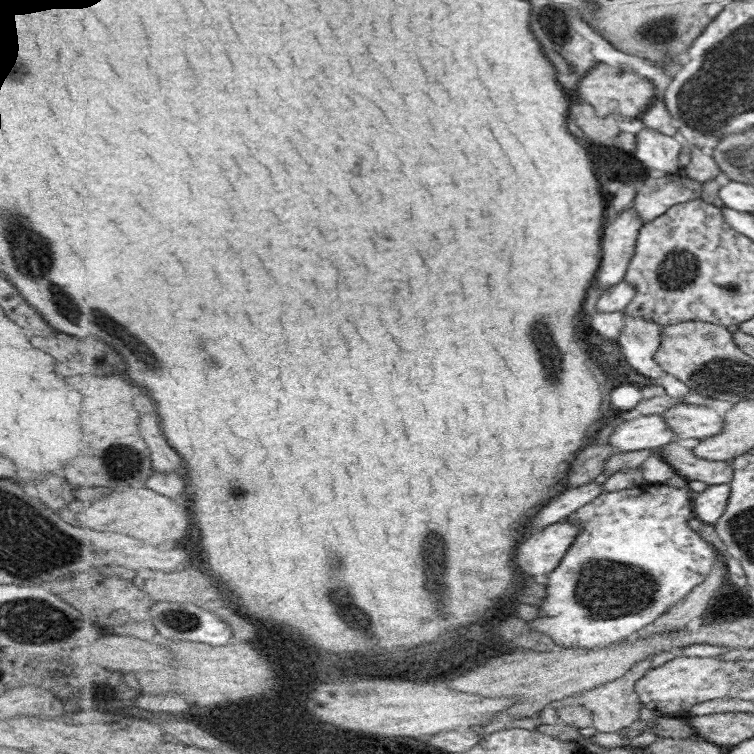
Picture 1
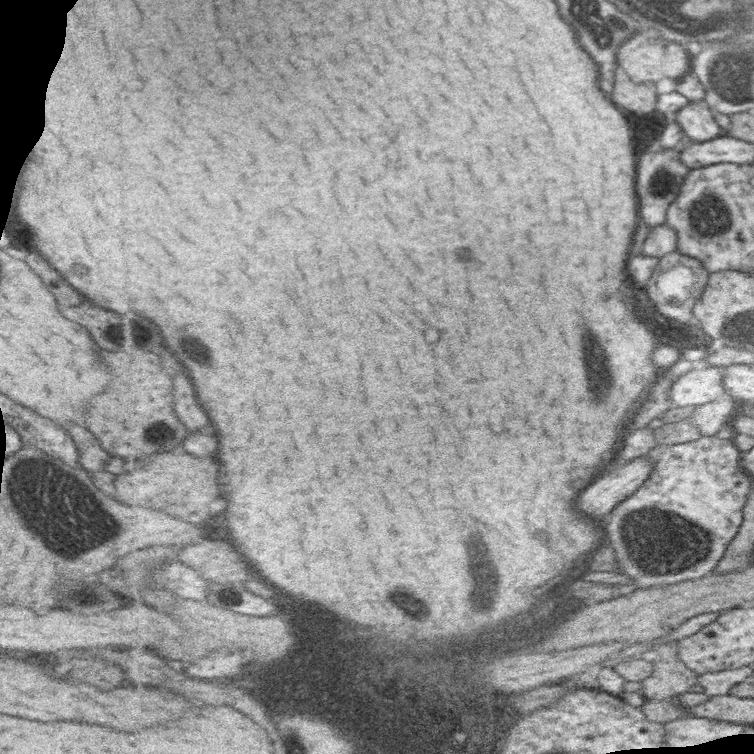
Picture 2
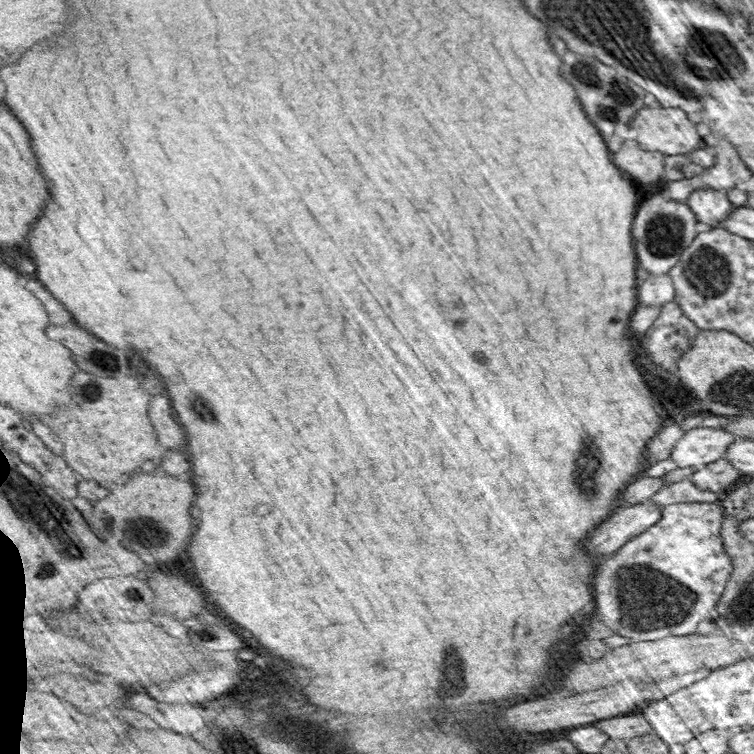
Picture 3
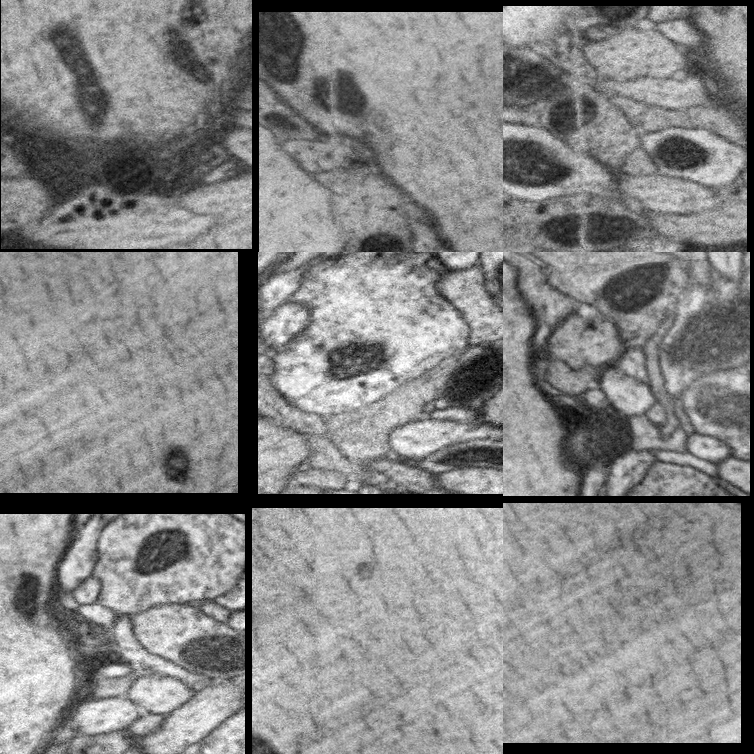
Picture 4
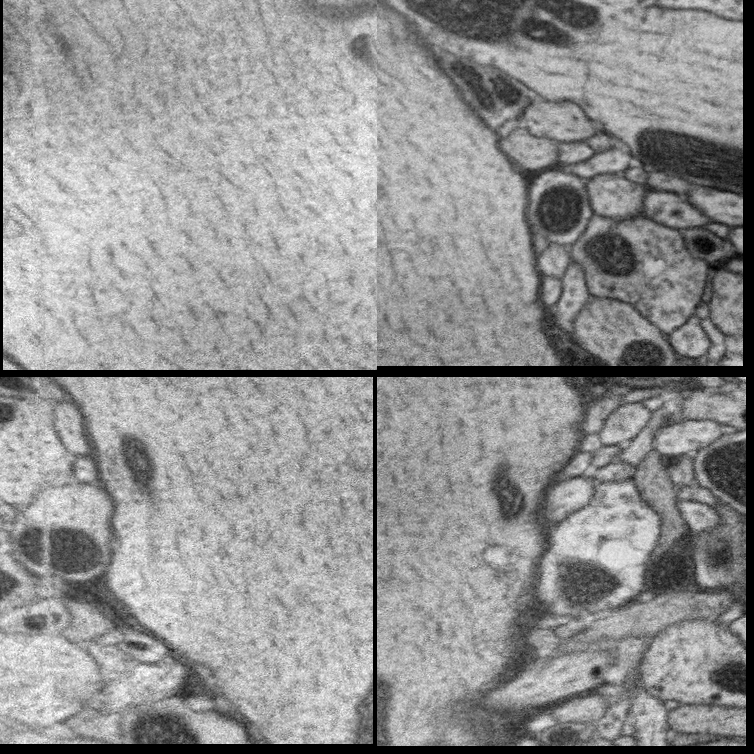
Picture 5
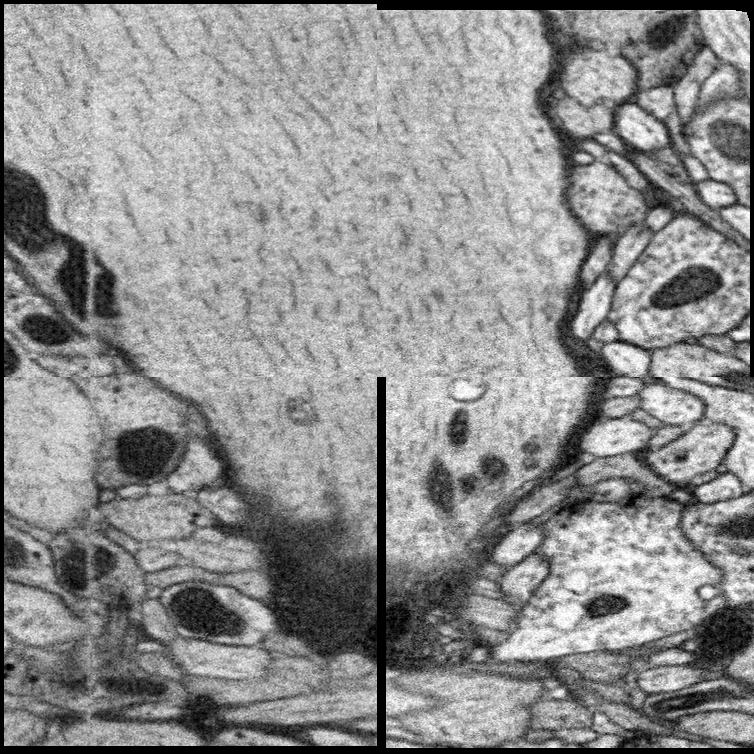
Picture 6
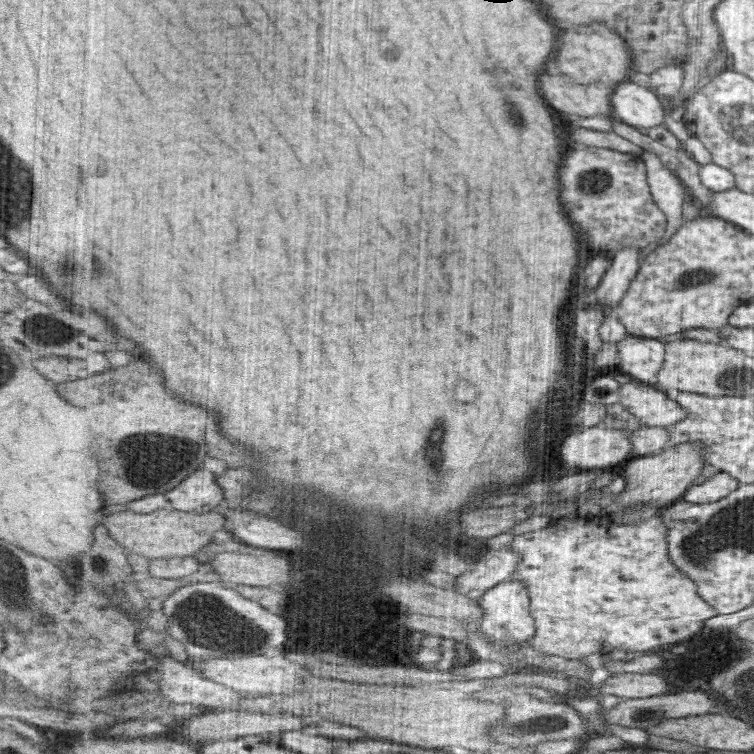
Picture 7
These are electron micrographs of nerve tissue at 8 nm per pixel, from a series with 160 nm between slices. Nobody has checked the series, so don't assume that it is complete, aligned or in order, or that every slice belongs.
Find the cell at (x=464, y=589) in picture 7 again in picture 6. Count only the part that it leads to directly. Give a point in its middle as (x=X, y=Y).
(x=517, y=547)

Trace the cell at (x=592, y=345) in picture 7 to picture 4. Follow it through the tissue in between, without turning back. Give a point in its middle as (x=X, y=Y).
(x=82, y=560)

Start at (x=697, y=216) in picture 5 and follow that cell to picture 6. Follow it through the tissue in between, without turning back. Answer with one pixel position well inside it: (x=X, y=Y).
(x=628, y=249)

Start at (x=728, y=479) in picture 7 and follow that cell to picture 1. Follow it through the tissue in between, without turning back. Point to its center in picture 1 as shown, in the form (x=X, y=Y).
(x=710, y=506)

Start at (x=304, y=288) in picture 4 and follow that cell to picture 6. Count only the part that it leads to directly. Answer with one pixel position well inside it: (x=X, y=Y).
(x=623, y=575)

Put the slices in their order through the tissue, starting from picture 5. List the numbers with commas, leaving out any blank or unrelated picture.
5, 3, 2, 1, 4, 6, 7

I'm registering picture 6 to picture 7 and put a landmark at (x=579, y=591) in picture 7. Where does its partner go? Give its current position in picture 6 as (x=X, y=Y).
(x=588, y=585)

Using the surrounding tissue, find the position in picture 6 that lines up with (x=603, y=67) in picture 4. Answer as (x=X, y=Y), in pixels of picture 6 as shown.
(x=116, y=522)

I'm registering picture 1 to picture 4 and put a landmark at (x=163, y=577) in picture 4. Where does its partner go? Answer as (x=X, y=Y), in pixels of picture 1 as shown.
(x=686, y=301)

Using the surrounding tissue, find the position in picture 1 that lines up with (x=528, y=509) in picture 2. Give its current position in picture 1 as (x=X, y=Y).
(x=481, y=546)

